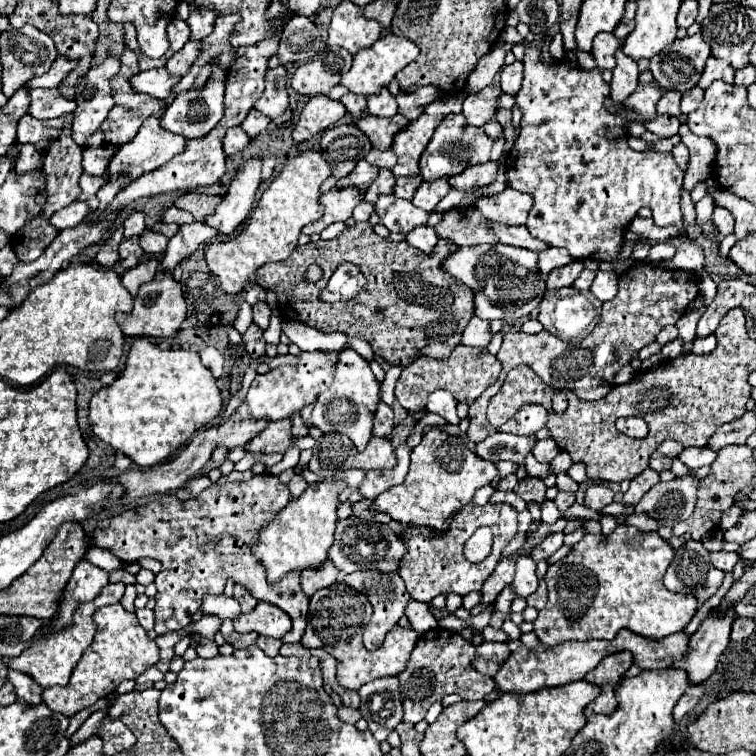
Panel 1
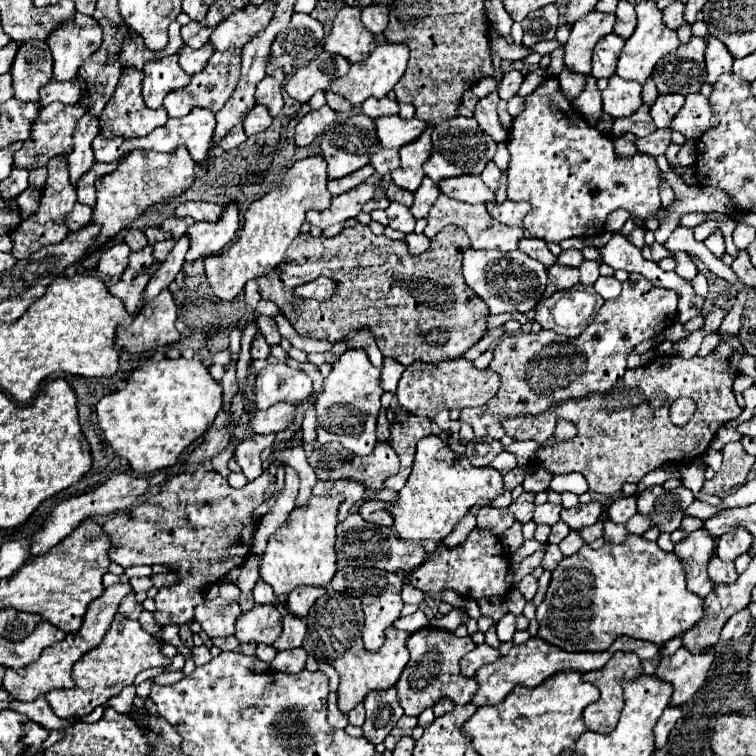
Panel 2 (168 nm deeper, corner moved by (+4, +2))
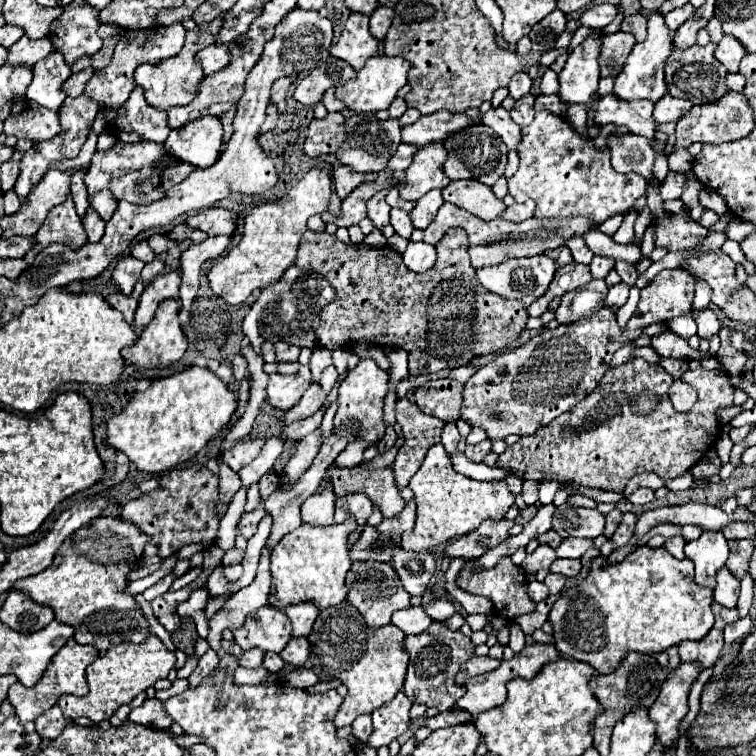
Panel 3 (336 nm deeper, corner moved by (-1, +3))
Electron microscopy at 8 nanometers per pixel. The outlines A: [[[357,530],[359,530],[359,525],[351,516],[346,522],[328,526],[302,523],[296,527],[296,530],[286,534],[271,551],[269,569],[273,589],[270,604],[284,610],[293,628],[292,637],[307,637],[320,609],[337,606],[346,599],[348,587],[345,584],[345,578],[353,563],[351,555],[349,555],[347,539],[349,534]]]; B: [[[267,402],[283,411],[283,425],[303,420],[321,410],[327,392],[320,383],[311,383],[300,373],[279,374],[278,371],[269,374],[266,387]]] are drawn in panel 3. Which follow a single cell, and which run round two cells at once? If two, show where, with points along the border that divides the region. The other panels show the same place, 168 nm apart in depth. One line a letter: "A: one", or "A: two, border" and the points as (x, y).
A: two, border (282, 608), (297, 601), (307, 599), (313, 602), (319, 609)
B: two, border (311, 383), (299, 399), (283, 411)

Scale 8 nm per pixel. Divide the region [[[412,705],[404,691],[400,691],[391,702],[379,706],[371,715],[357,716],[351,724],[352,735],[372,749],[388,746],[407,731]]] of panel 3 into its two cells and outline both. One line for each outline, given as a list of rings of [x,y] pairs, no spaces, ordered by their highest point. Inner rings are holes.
[[[400,691],[391,702],[376,708],[371,714],[372,733],[369,733],[365,746],[377,749],[397,740],[411,724],[409,712],[412,705],[404,691]]]
[[[362,714],[357,716],[356,720],[354,720],[354,722],[351,724],[352,735],[354,735],[355,738],[358,738],[360,741],[362,741],[363,744],[365,744],[365,742],[367,742],[369,733],[372,733],[372,726],[373,722],[371,715]]]

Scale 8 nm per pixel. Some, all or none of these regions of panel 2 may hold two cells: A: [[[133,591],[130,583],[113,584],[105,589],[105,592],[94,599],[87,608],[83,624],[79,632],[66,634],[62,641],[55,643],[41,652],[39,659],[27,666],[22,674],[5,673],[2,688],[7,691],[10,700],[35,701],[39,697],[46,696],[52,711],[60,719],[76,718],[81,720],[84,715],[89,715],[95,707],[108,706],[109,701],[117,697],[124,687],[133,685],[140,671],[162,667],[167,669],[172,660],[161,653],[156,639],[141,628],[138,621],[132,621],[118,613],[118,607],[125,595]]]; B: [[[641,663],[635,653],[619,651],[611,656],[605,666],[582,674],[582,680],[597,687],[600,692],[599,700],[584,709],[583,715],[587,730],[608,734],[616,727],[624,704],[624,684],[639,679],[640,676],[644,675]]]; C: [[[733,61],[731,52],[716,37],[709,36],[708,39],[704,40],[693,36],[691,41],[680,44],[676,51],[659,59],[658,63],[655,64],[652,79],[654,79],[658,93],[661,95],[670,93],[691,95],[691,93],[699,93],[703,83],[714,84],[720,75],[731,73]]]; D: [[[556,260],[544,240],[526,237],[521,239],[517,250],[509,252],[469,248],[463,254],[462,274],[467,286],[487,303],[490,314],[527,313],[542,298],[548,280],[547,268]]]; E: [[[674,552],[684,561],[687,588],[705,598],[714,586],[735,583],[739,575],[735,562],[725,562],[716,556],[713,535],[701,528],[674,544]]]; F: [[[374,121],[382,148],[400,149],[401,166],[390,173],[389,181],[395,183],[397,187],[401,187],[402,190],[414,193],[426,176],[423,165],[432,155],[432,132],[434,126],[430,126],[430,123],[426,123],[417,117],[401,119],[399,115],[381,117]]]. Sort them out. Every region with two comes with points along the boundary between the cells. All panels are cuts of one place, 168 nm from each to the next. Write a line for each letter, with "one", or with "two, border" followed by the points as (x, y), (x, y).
A: two, border (117, 613), (100, 643), (85, 652), (72, 665), (73, 686), (55, 688), (45, 695)
B: one
C: two, border (706, 40), (703, 54), (707, 73), (705, 76), (706, 81)
D: two, border (518, 249), (538, 260), (546, 268)
E: two, border (715, 556), (708, 561), (706, 569), (714, 585)
F: two, border (429, 126), (417, 138), (399, 148)

